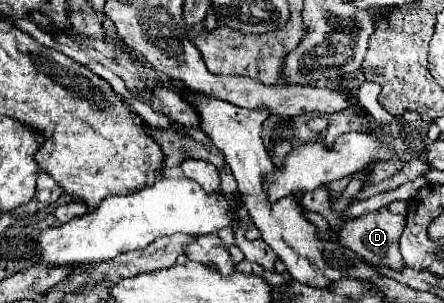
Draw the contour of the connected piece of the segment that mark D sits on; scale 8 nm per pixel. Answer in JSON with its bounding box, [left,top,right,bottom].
[330,208,406,270]

